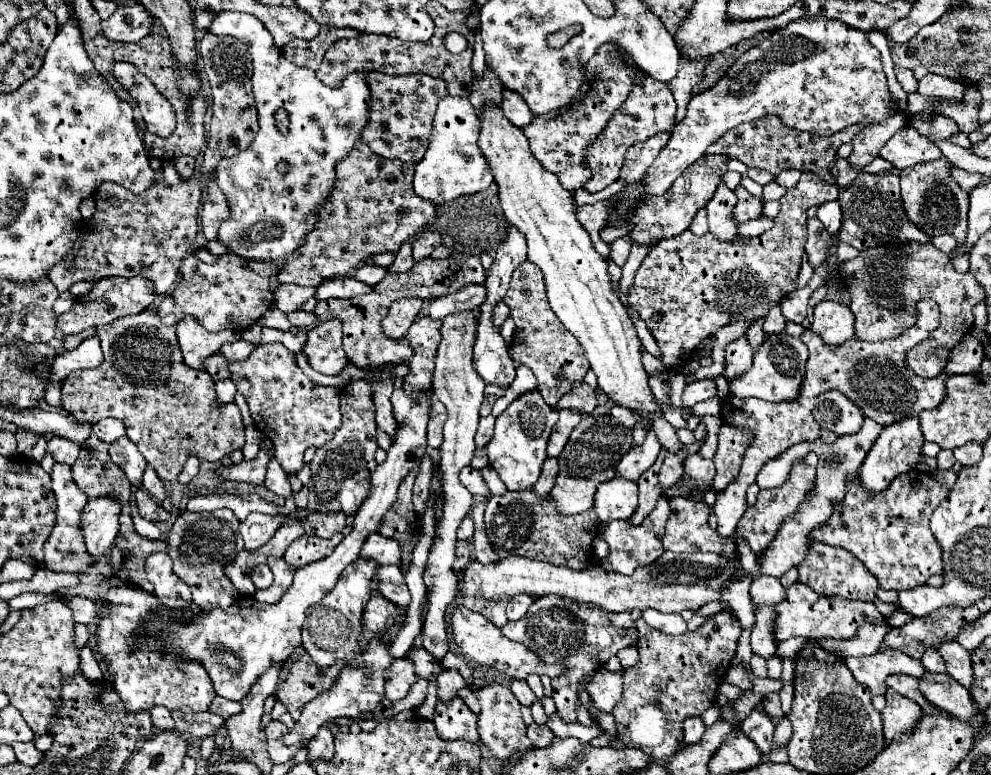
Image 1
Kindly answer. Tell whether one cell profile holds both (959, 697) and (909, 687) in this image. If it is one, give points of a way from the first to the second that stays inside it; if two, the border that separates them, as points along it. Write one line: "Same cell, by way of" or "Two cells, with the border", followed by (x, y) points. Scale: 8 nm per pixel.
Two cells, with the border (919, 678), (919, 690), (920, 693), (922, 693), (923, 698), (926, 698), (927, 702), (930, 702), (935, 708), (939, 708), (939, 710)

